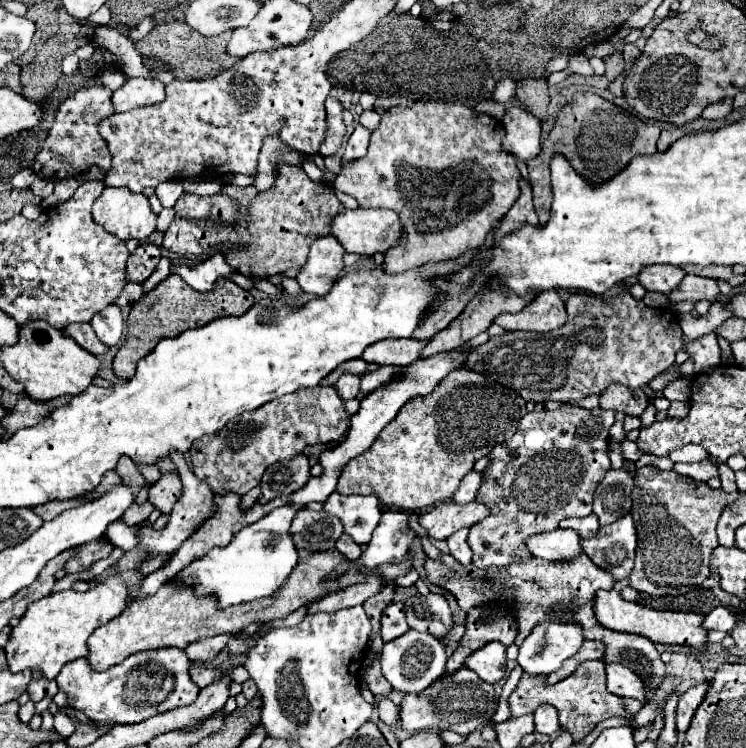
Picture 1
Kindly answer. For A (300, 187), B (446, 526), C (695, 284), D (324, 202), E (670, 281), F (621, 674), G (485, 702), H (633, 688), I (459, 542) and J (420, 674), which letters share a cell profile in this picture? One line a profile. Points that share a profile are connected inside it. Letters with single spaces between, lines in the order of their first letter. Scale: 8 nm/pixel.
A D
B
C
E
F H
G
I
J

